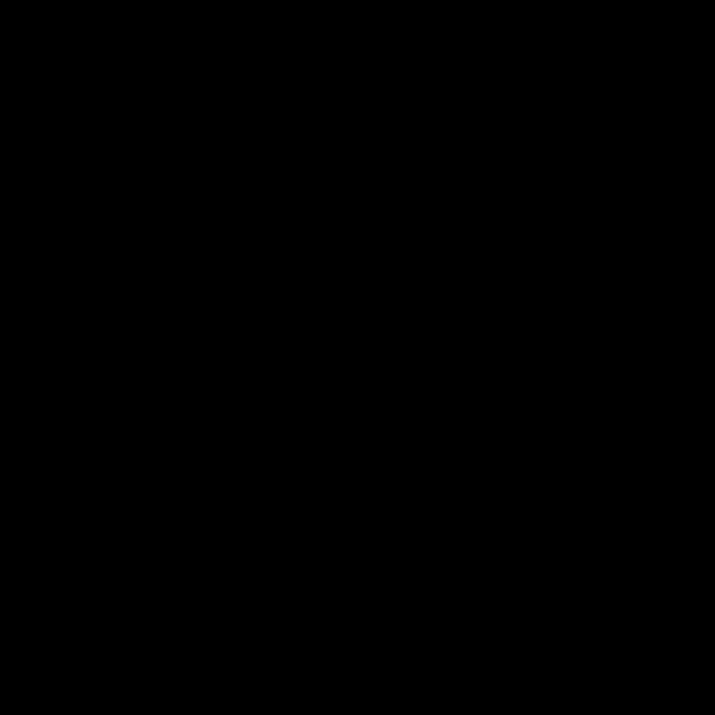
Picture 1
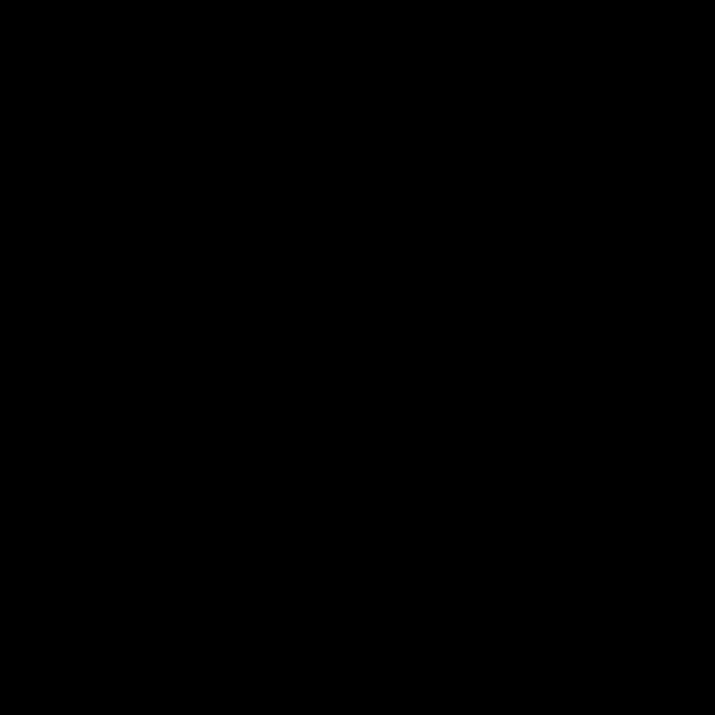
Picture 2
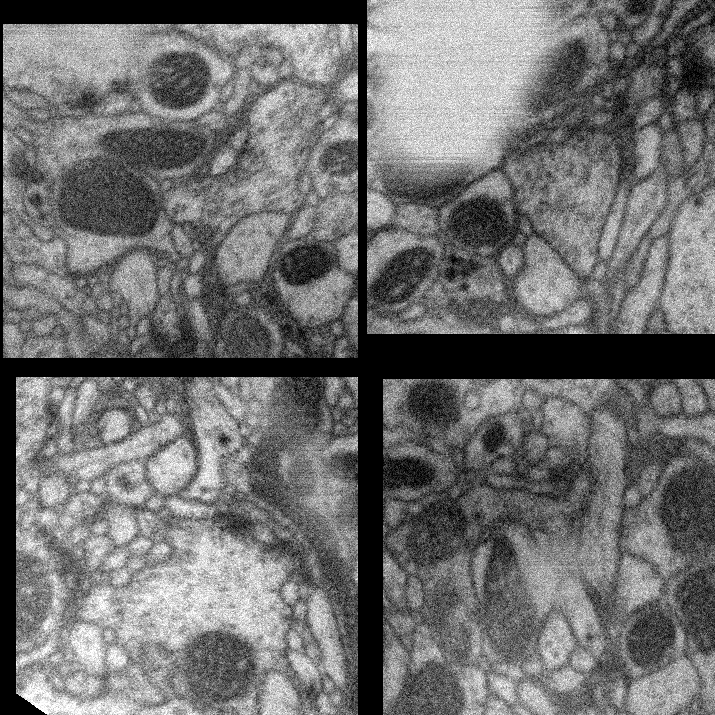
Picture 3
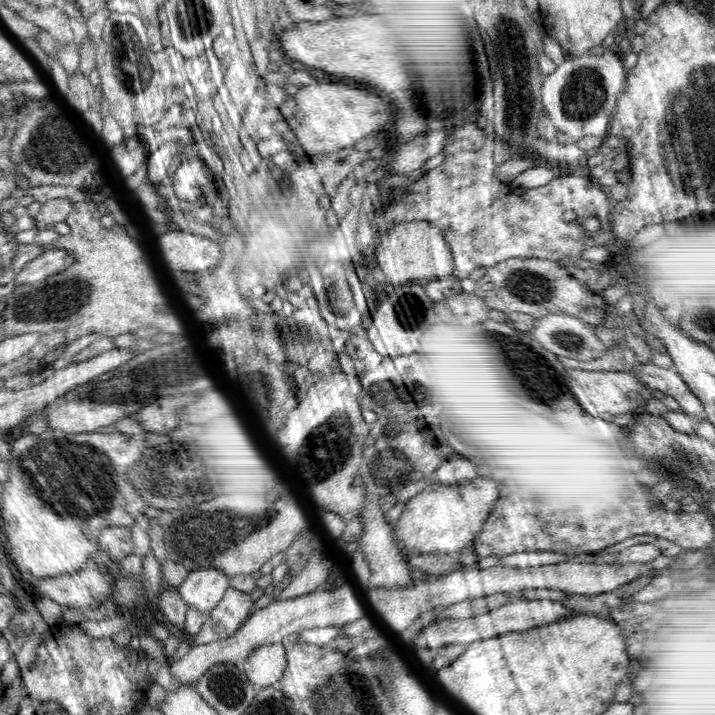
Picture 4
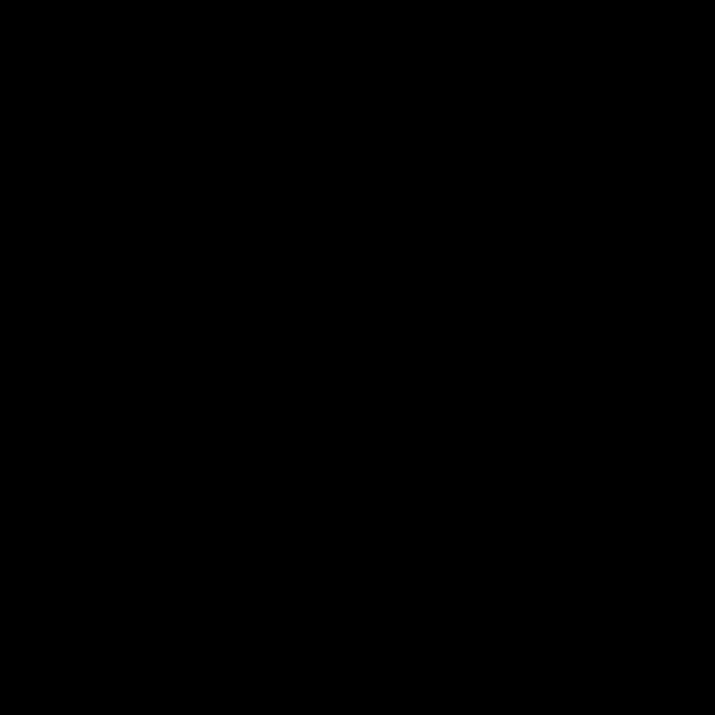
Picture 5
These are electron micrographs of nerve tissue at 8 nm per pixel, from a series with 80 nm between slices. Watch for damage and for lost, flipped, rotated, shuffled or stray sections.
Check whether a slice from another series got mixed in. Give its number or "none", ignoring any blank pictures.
none

